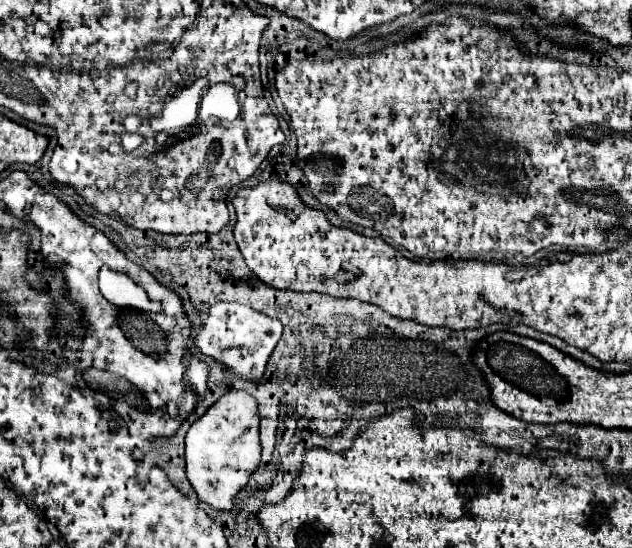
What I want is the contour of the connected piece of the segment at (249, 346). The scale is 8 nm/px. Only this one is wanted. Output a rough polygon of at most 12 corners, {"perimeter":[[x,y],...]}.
{"perimeter":[[247,305],[209,307],[193,343],[259,381],[283,325]]}

